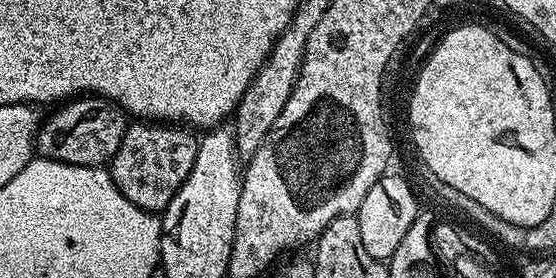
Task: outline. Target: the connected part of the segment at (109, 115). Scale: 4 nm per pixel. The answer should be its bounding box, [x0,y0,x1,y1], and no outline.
[34,97,130,167]

